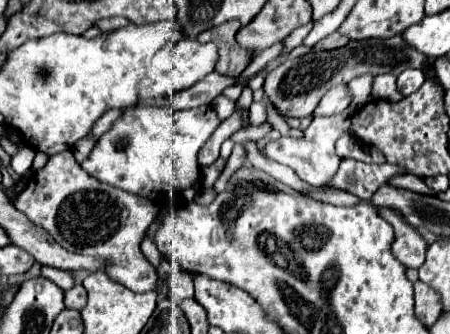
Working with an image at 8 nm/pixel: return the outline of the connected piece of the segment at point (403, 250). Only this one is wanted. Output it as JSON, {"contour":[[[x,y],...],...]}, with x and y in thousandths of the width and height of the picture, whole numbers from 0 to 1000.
{"contour":[[[838,623],[840,635],[862,662],[880,698],[880,716],[871,728],[871,757],[884,781],[893,781],[902,799],[929,805],[947,775],[951,728],[947,716],[911,674],[902,674],[884,644],[858,623]]]}

